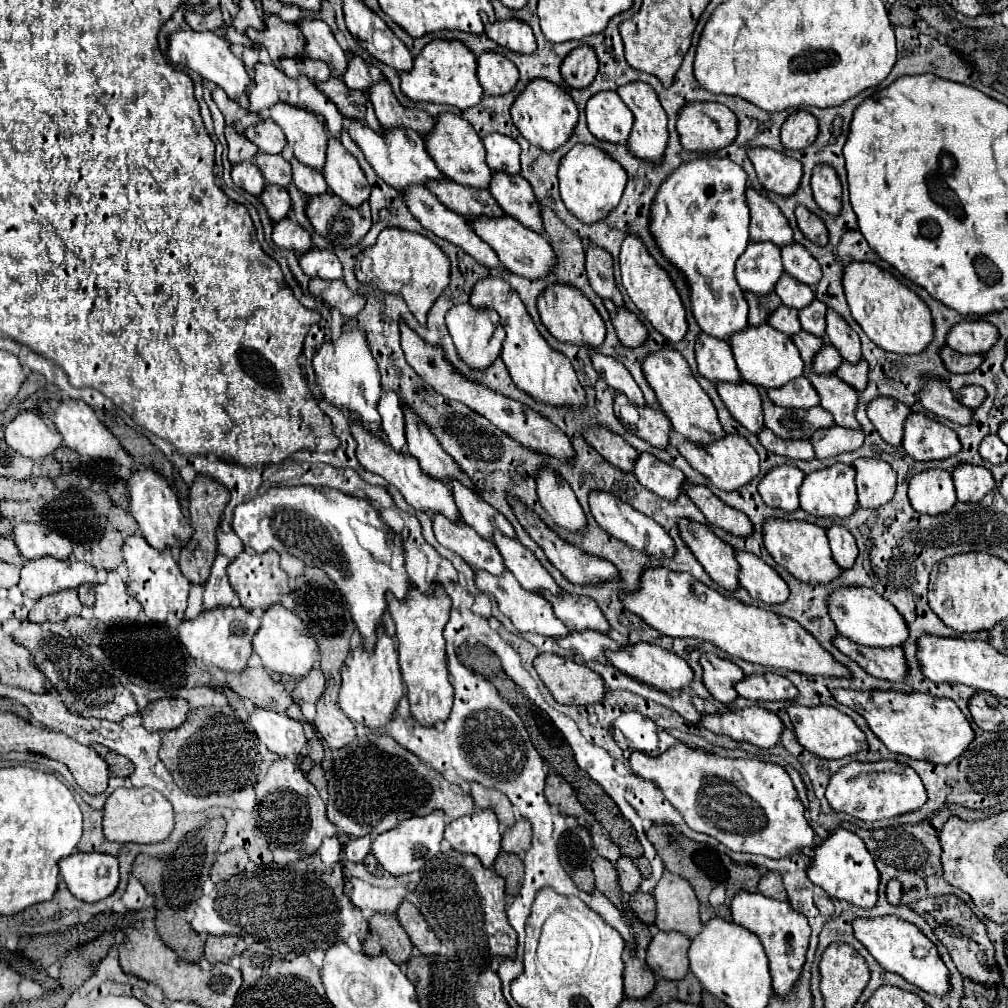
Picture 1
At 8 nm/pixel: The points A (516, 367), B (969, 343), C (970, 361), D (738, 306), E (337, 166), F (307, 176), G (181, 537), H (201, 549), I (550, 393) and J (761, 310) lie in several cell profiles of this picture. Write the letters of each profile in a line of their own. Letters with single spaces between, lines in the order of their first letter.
A I
B
C
D
E
F
G
H
J

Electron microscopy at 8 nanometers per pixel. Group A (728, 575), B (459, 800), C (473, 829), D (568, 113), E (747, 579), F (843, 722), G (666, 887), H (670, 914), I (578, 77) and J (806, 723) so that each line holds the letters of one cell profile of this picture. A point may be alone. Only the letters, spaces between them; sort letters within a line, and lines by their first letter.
A
B
C
D
E
F J
G H
I

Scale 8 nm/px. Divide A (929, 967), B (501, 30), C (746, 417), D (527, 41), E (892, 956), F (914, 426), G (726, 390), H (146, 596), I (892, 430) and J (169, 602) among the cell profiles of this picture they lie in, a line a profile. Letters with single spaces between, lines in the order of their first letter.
A E
B D
C G
F
H J
I

